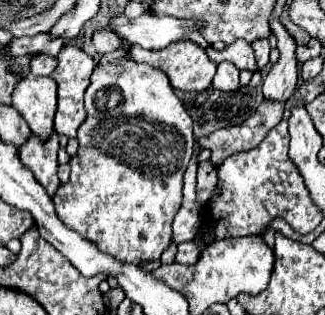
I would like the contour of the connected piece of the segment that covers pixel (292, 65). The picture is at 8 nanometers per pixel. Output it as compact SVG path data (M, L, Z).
M271 19L271 31L277 37L277 49L281 53L279 61L271 67L269 75L263 81L263 95L265 99L281 99L287 101L299 79L299 63L295 57L295 37L287 31L287 27L281 23L281 19Z

